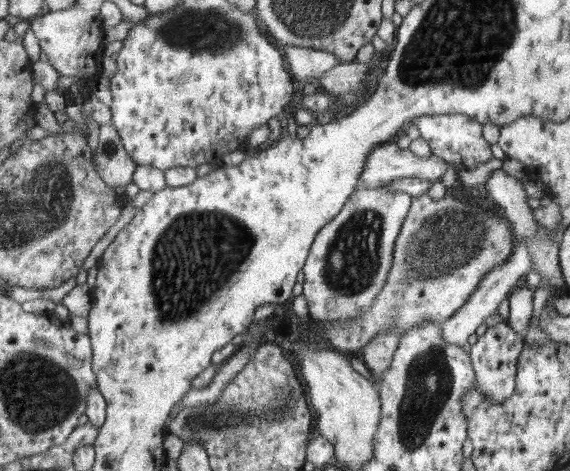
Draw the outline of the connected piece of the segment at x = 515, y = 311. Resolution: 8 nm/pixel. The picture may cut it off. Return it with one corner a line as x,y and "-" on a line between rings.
521,284
509,296
510,314
508,323
523,337
534,313
534,290

